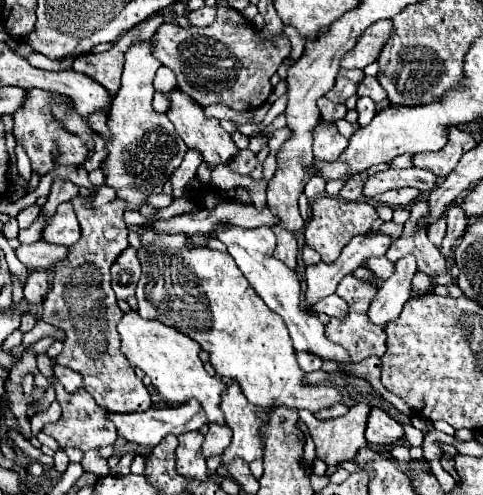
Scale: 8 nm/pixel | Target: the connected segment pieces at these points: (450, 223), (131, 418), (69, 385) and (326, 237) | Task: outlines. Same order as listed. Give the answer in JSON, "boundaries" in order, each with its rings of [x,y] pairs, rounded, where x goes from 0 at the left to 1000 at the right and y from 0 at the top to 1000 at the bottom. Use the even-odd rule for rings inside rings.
{"boundaries":[[[[934,414],[925,426],[925,475],[909,503],[921,523],[934,519],[934,507],[946,495],[946,487],[954,483],[954,475],[963,471],[963,459],[967,459],[967,442],[963,442],[959,426],[946,422],[946,414]]],[[[391,806],[387,814],[371,818],[371,822],[337,822],[337,826],[308,826],[308,830],[292,830],[292,834],[267,834],[267,838],[242,838],[230,834],[226,838],[230,851],[242,863],[242,875],[251,883],[259,883],[263,891],[275,891],[284,899],[296,903],[321,903],[325,895],[333,895],[333,887],[342,879],[375,879],[387,871],[404,871],[416,867],[420,859],[433,859],[433,851],[424,846],[424,834],[416,830],[416,818],[408,814],[408,806]]],[[[110,737],[110,754],[114,754],[114,762],[130,774],[130,782],[139,786],[139,790],[159,790],[164,786],[164,778],[168,778],[168,758],[159,758],[155,749],[147,749],[147,745],[139,745],[139,741],[130,741],[130,737]]],[[[660,394],[644,410],[644,446],[631,459],[631,495],[656,507],[665,515],[665,527],[689,531],[702,519],[706,503],[723,491],[723,483],[743,471],[760,471],[776,442],[781,442],[781,426],[768,410],[756,410],[756,406],[718,410],[677,394]]]]}

